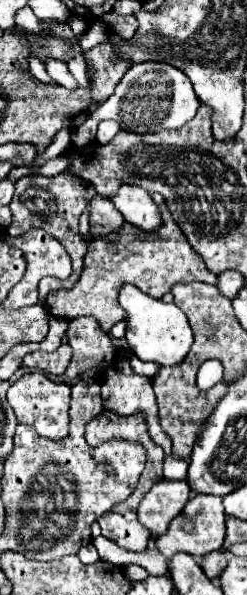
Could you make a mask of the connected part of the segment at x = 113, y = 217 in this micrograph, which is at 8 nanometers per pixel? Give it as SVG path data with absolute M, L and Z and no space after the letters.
M95 195L91 199L91 215L89 215L91 237L103 237L103 235L115 231L117 227L121 227L123 223L125 223L123 215L119 215L119 211L115 209L115 205L109 197Z

